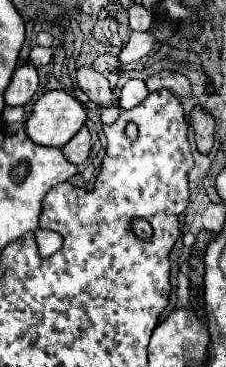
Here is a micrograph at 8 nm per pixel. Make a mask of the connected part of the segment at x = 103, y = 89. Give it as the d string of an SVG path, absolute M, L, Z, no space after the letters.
M80 67L80 69L76 69L76 83L88 95L88 99L98 103L98 105L106 105L106 103L114 103L116 101L114 93L110 89L108 79L102 77L92 67Z

